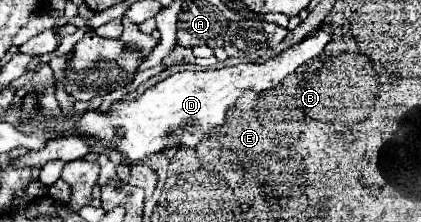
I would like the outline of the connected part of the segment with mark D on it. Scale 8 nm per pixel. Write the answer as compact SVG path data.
M321 27L301 43L285 49L281 55L267 63L239 63L233 67L213 69L213 71L181 71L173 73L153 89L145 91L135 101L117 101L109 113L87 111L75 121L79 133L89 133L101 137L109 147L121 151L129 161L139 161L145 155L165 151L169 147L187 145L195 147L209 129L221 125L229 105L235 105L243 91L253 91L261 95L277 87L287 75L291 75L301 63L317 57L331 39L331 27Z

